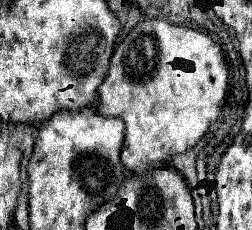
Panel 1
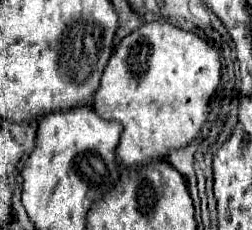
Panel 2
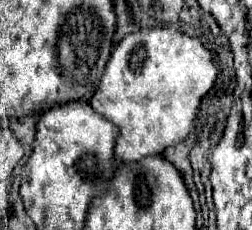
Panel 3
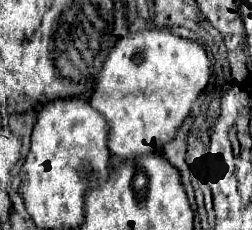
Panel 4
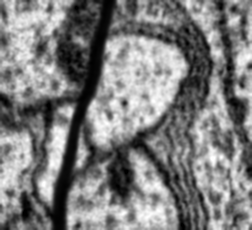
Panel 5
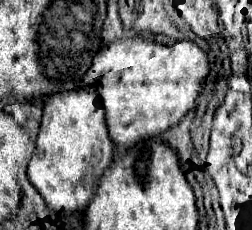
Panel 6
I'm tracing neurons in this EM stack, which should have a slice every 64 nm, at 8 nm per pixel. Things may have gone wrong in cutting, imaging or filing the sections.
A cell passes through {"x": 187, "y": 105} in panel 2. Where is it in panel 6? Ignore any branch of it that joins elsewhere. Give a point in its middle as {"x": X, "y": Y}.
{"x": 153, "y": 81}

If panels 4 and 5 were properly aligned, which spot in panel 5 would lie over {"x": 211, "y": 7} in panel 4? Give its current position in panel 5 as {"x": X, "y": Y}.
{"x": 196, "y": 5}

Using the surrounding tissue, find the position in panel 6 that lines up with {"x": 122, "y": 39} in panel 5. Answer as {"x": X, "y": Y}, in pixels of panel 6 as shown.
{"x": 128, "y": 45}

